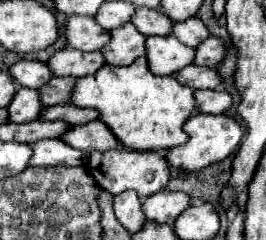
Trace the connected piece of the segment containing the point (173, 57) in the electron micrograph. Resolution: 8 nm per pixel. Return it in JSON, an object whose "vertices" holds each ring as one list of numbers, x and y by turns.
{"vertices":[[146,37,148,69,156,75,174,75,194,59,194,49,176,41,176,37]]}

